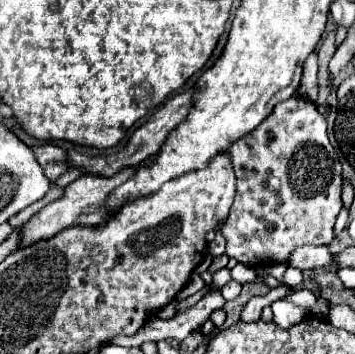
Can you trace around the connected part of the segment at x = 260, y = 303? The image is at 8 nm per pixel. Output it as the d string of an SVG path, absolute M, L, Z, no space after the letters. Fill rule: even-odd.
M277 287L277 289L273 289L271 293L267 293L265 297L253 297L253 299L245 305L245 309L243 309L243 313L241 313L241 319L247 321L247 323L249 323L249 321L259 321L263 309L269 307L273 301L283 299L287 293L289 293L287 287Z

